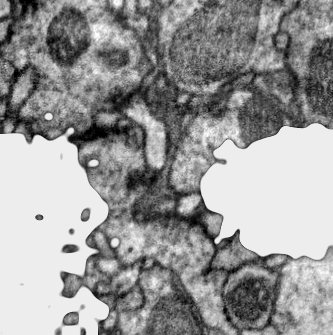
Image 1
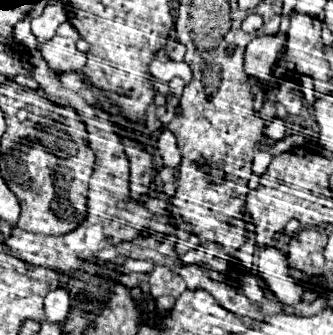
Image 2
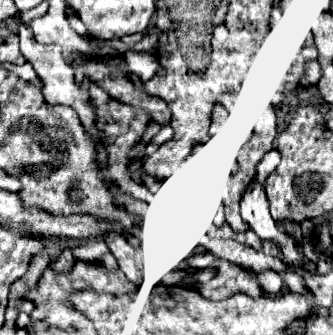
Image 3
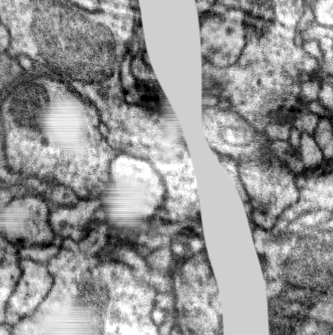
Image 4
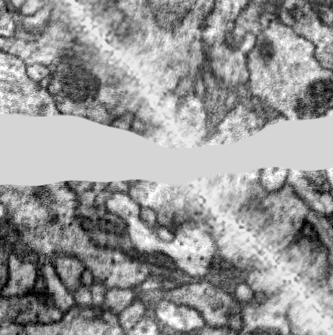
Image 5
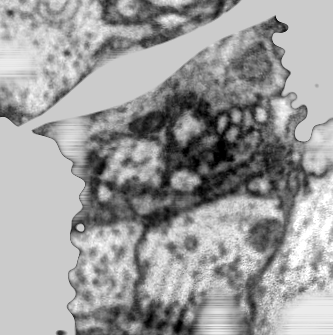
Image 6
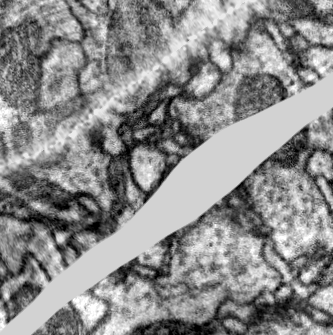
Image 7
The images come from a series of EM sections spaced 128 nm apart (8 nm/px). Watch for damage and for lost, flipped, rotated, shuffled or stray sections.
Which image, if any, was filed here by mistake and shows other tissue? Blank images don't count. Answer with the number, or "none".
6

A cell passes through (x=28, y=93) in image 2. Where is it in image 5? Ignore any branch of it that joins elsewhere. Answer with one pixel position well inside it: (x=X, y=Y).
(x=42, y=208)

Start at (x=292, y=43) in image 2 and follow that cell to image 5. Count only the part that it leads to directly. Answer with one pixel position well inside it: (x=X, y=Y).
(x=283, y=67)

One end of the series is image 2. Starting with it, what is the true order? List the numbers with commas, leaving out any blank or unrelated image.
2, 3, 5, 7, 1, 4

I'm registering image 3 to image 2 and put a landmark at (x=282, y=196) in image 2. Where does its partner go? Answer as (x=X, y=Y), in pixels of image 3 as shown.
(x=299, y=176)

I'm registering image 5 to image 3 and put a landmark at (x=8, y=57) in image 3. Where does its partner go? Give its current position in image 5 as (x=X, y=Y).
(x=0, y=25)

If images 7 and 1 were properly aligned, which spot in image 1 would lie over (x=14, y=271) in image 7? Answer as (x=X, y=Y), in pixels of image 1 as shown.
(x=278, y=264)

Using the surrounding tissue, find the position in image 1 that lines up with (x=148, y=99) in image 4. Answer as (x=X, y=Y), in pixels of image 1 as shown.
(x=130, y=98)

